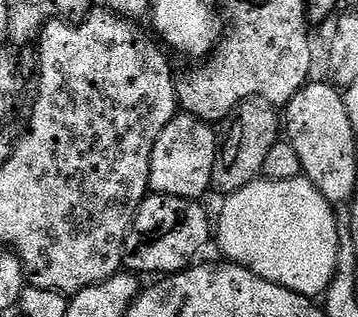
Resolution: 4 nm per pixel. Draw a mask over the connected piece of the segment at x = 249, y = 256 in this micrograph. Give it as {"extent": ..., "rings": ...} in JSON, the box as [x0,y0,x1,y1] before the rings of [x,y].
{"extent":[215,177,338,296],"rings":[[[259,177],[233,195],[224,196],[221,216],[215,219],[215,243],[221,246],[226,260],[246,267],[251,273],[263,277],[280,287],[300,295],[324,296],[337,272],[338,218],[333,217],[334,204],[329,203],[310,179],[273,180]]]}

